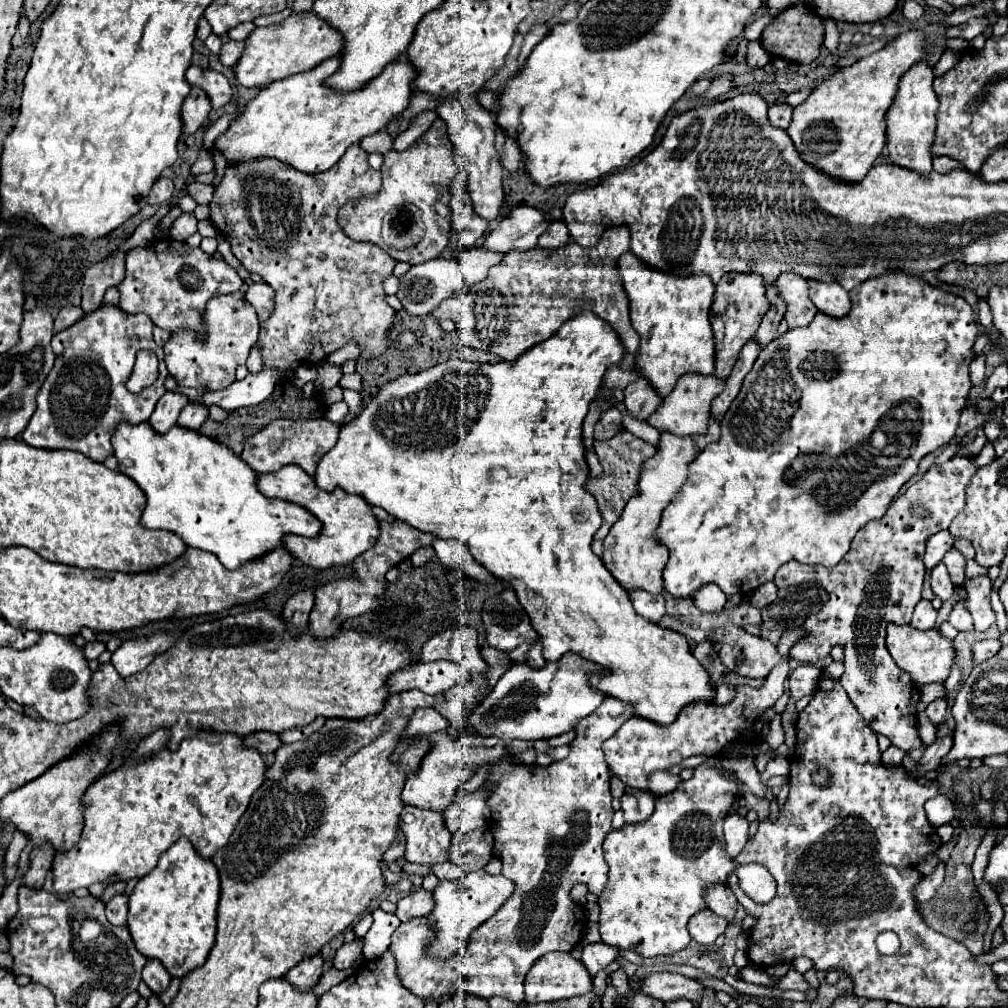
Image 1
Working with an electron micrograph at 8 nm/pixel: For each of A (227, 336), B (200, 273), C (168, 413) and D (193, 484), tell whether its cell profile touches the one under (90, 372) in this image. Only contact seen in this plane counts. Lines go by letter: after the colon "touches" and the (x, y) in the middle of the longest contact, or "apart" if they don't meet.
A: touches (165, 362)
B: touches (136, 313)
C: touches (155, 405)
D: touches (116, 429)

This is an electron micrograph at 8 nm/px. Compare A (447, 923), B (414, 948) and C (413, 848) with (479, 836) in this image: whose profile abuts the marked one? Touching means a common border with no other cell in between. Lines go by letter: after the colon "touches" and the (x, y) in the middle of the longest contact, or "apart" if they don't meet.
A: touches (475, 870)
B: touches (493, 837)
C: touches (449, 845)

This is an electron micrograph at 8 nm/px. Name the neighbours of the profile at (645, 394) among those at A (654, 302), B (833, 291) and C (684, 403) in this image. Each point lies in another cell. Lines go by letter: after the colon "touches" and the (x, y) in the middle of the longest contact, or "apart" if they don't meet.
A: touches (651, 386)
B: apart
C: touches (655, 410)

